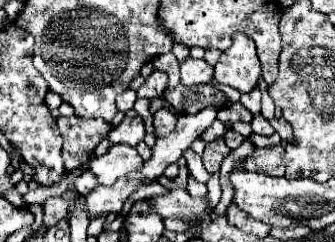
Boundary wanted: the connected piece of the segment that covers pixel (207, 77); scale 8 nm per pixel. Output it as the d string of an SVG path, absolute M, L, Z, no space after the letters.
M187 57L181 63L181 83L183 85L199 85L209 83L213 79L213 67L201 59Z

